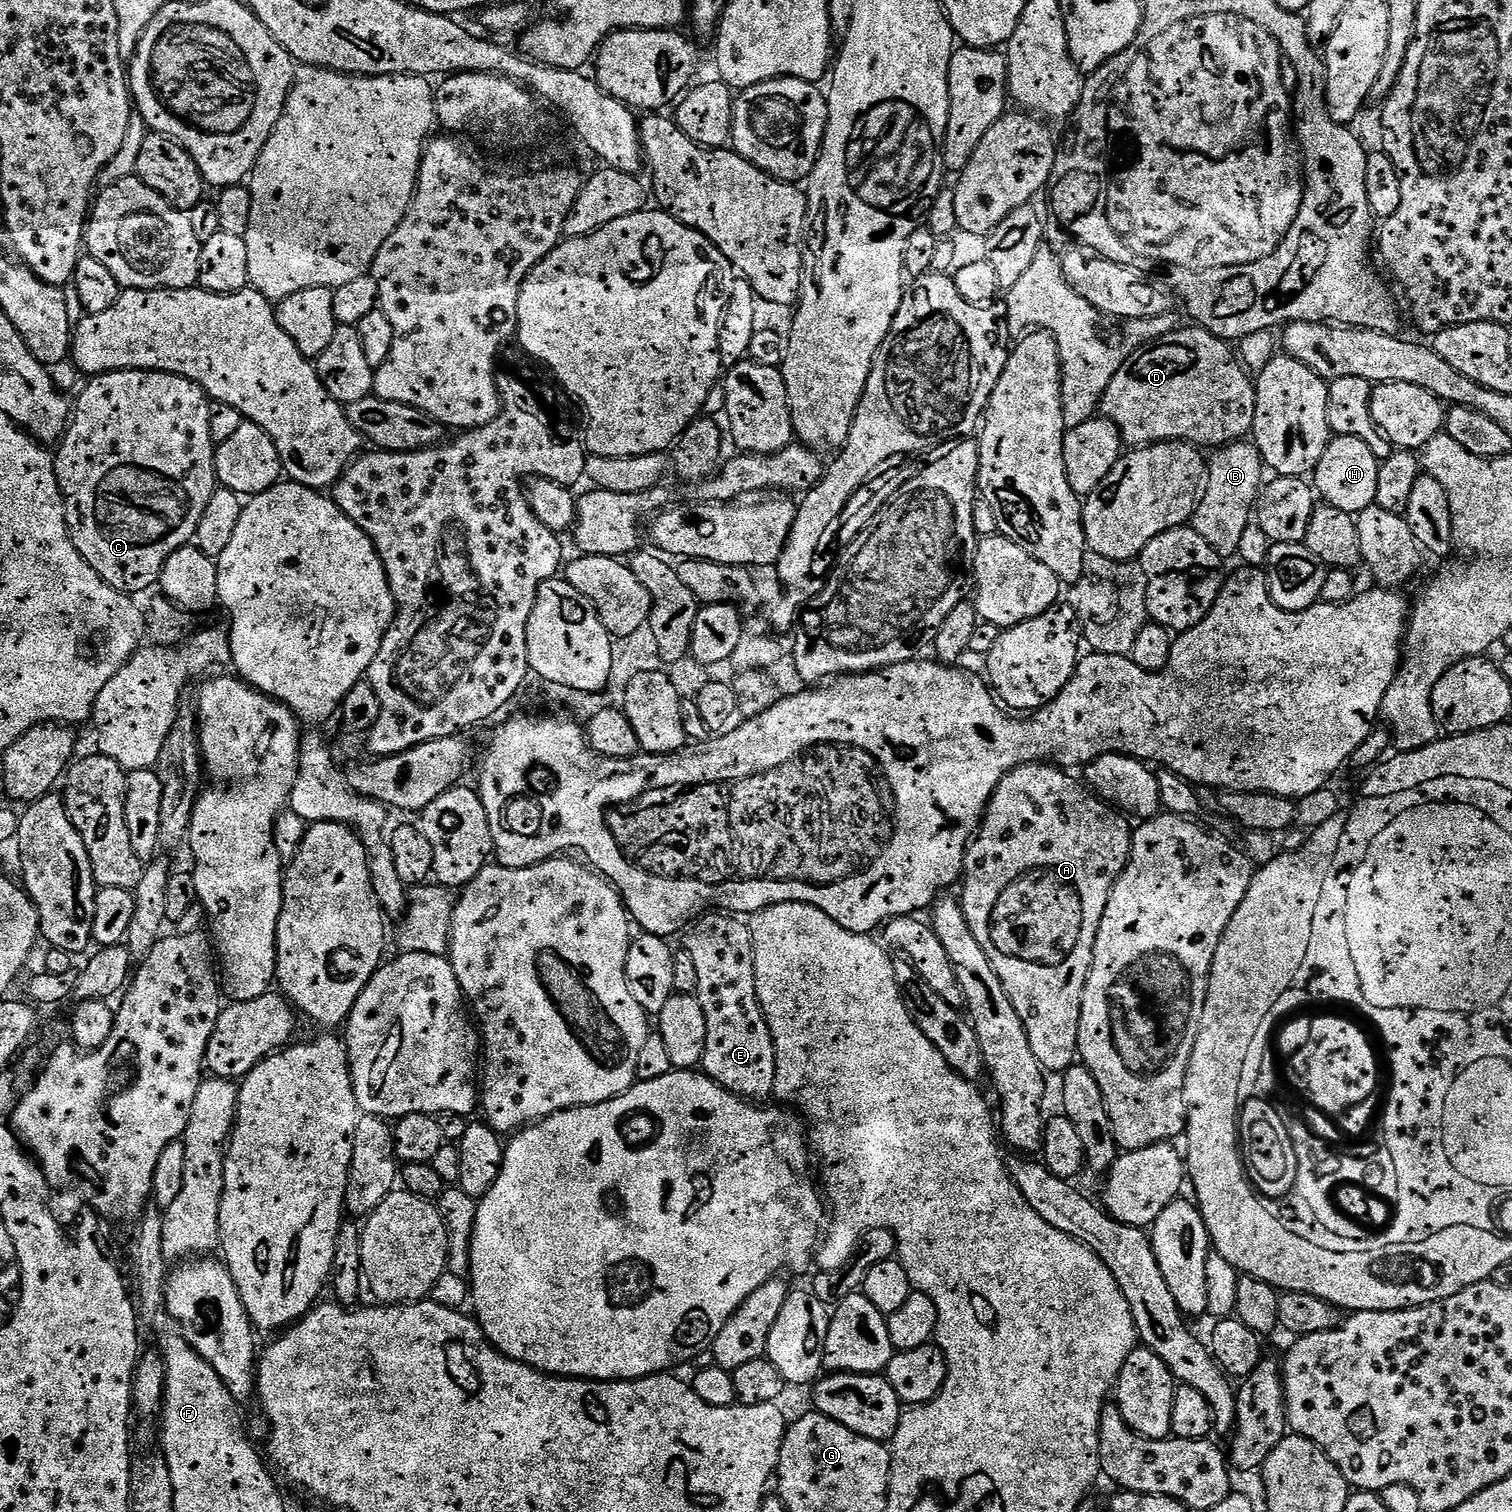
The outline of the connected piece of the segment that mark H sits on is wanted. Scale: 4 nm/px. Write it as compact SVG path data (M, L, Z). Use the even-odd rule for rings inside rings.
M1333 435L1314 473L1314 488L1323 503L1343 512L1358 514L1375 504L1378 494L1378 472L1381 457L1369 441L1353 436Z

